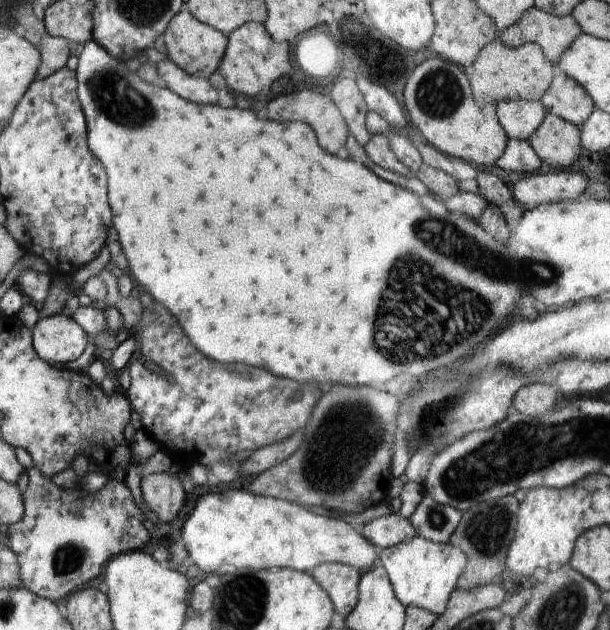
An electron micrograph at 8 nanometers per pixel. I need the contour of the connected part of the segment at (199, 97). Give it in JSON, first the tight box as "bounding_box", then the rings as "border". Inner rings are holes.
{"bounding_box":[156,58,218,103],"border":[[[170,58],[156,64],[158,77],[164,87],[173,91],[178,97],[194,101],[194,103],[218,103],[218,91],[210,83],[209,78],[195,78],[184,73]]]}

